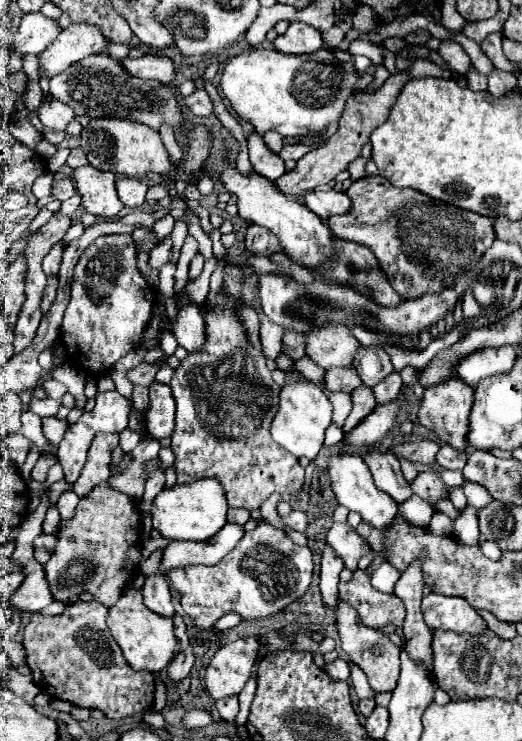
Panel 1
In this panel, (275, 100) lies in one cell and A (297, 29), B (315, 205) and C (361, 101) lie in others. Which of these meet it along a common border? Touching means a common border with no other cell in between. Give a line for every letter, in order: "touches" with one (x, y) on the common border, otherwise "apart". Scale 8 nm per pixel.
A: touches (292, 53)
B: apart
C: touches (344, 105)

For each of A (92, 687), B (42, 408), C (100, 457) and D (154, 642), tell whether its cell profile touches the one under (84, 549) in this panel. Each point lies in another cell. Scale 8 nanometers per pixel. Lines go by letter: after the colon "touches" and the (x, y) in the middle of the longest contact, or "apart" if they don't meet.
A: touches (102, 603)
B: apart
C: touches (92, 489)
D: touches (119, 597)

